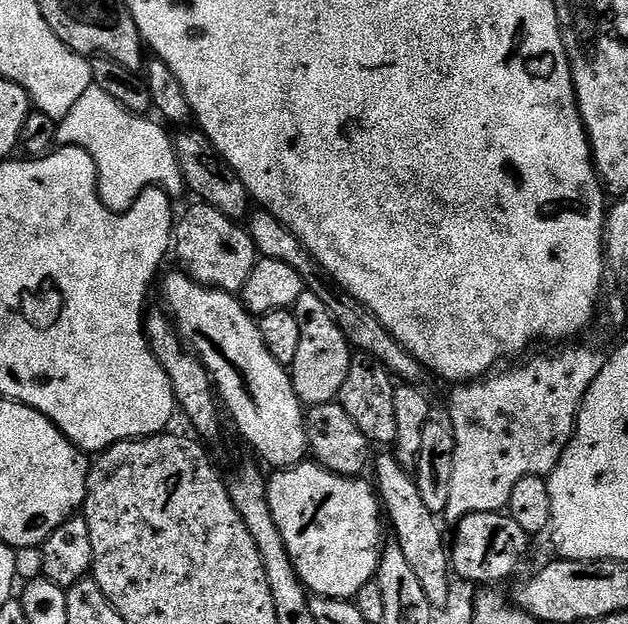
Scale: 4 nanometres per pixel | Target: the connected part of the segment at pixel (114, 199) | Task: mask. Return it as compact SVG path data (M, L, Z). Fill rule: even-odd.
M94 85L83 93L83 97L79 97L79 101L75 101L71 113L58 122L57 143L89 154L95 172L97 199L105 211L130 211L137 198L149 187L169 189L172 183L182 182L173 139L160 122L152 123L151 120L133 115L121 107L115 97L103 93L103 89Z

